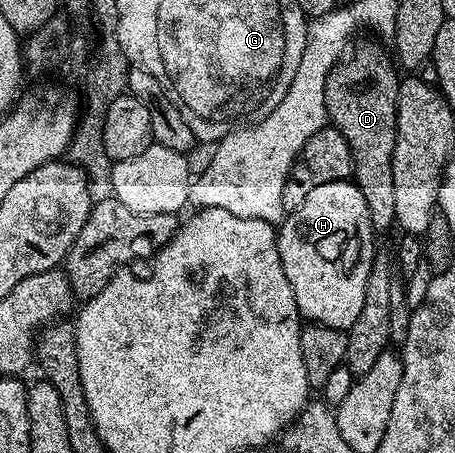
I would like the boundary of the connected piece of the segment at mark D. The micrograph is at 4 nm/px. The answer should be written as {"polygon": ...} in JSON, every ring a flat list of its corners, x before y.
{"polygon":[[371,42,357,46,349,56,340,58,331,70,325,82,325,106,328,121,349,144,354,160,353,181,361,188,365,204,369,207,372,229,382,234,394,227,396,216,392,154,396,147,396,102,400,79,395,74,392,59,389,54,387,59,381,47]]}

